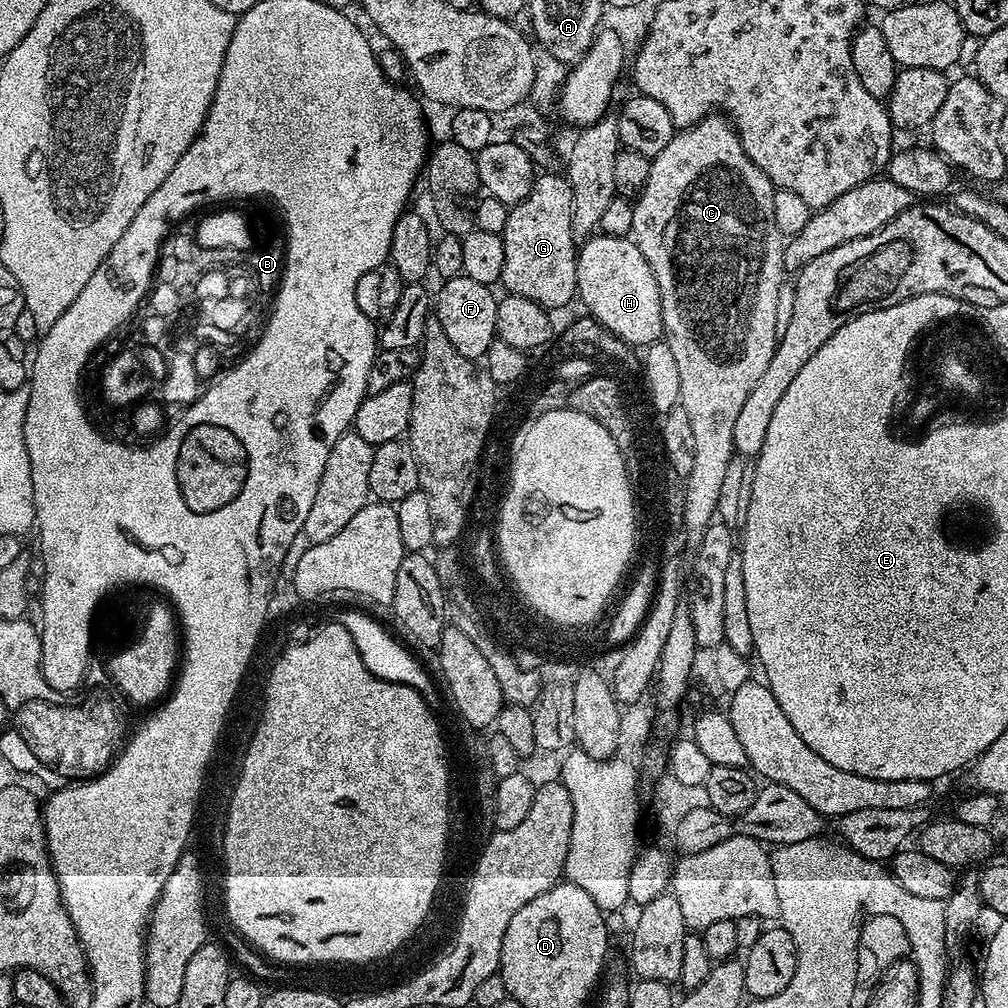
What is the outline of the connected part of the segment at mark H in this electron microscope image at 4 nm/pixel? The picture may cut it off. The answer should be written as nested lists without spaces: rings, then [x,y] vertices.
[[[593,235],[579,245],[576,254],[576,291],[593,317],[599,320],[618,339],[631,346],[647,346],[655,344],[664,336],[662,322],[662,302],[658,294],[658,282],[654,278],[654,270],[650,270],[650,262],[642,258],[642,250],[628,236]]]

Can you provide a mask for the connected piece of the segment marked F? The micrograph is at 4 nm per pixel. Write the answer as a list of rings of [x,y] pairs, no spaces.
[[[466,275],[455,276],[443,281],[439,285],[440,293],[437,291],[434,296],[434,315],[438,322],[442,322],[442,330],[446,330],[446,338],[454,345],[454,350],[462,354],[467,360],[479,361],[487,357],[490,346],[496,339],[496,319],[498,318],[498,296],[492,293],[493,289],[482,282],[474,282],[474,278]]]

